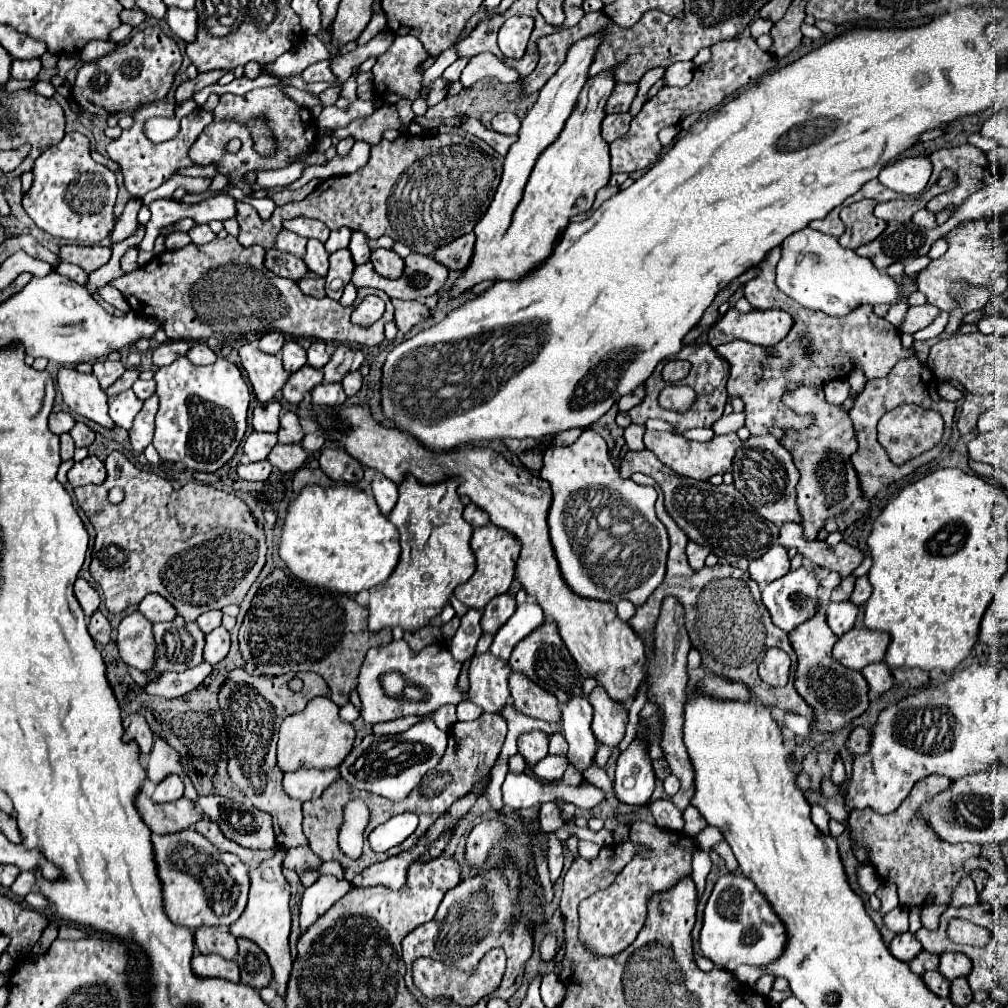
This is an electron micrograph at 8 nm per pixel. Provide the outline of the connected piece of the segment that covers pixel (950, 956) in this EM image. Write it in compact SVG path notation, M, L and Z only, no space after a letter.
M943 953L939 963L939 973L947 977L947 981L953 981L955 977L969 975L971 973L971 961L963 953Z

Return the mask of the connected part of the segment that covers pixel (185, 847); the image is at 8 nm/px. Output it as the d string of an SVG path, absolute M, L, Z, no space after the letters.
M195 829L175 835L153 835L153 847L163 881L165 913L175 925L195 931L203 925L231 925L241 917L249 893L247 865L241 859L219 851Z

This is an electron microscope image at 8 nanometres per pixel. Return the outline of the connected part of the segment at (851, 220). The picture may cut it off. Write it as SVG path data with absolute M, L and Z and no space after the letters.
M863 199L841 209L841 221L847 227L845 233L839 237L841 247L857 249L879 237L879 233L885 229L885 221L873 215L875 205L877 201Z

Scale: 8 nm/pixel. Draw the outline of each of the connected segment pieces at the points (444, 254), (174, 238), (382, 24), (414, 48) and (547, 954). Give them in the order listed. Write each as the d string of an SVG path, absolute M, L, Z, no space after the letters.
M467 233L465 237L459 237L457 241L447 243L445 247L439 247L433 257L441 265L445 265L451 271L465 271L471 263L475 249L475 233Z
M171 233L171 235L167 237L167 241L165 241L165 245L167 245L169 251L181 249L181 247L185 247L185 245L189 245L189 243L191 243L191 239L189 239L187 233Z
M381 11L381 13L377 13L375 17L371 17L367 29L361 33L361 37L357 39L357 43L359 43L359 45L365 45L369 39L373 39L373 37L375 37L381 29L385 29L385 27L387 27L387 17L385 17L385 13Z
M397 35L393 45L381 57L377 57L377 63L371 71L377 99L381 99L383 103L389 103L389 105L395 105L401 97L407 97L407 99L413 101L419 95L419 89L421 89L421 73L417 71L417 67L427 57L429 55L427 55L423 43L417 37Z
M545 935L543 941L541 941L541 959L543 961L549 961L553 959L557 953L557 939L555 935Z

